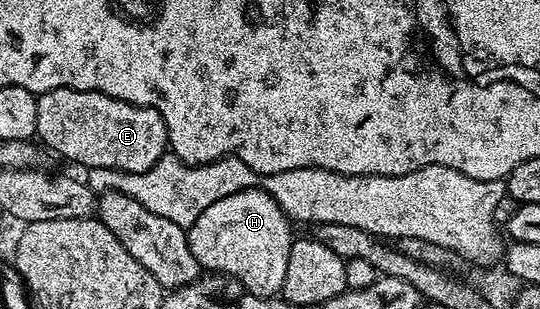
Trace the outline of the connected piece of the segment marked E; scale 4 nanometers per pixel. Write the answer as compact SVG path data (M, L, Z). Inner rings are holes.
M56 88L40 93L35 122L36 139L46 149L49 147L51 151L82 164L85 170L107 168L139 174L158 164L170 147L169 131L155 109L111 98L102 92Z

